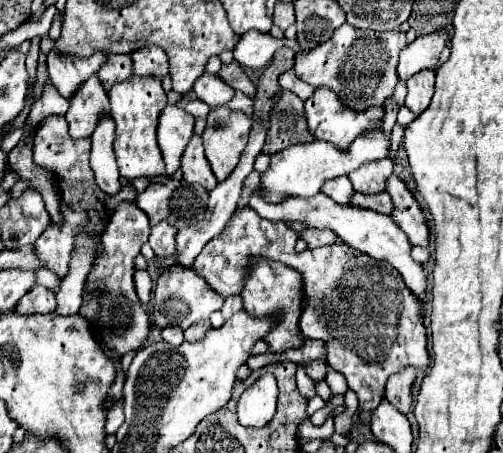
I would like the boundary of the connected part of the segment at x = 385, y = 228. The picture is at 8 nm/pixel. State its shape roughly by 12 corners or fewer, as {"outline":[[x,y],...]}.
{"outline":[[319,192],[249,206],[273,222],[329,228],[351,248],[391,262],[423,302],[425,272],[409,240],[375,210]]}

